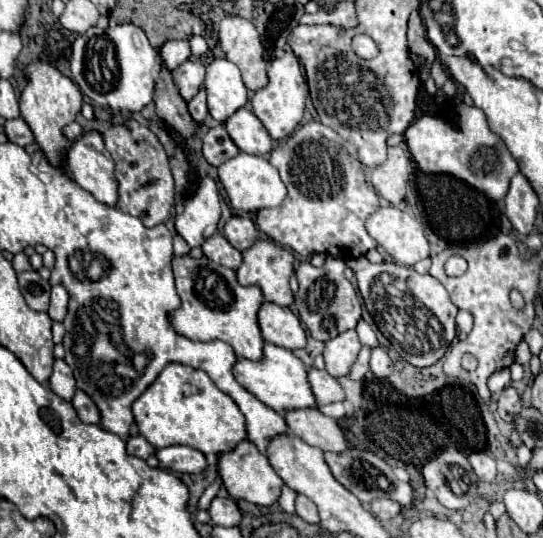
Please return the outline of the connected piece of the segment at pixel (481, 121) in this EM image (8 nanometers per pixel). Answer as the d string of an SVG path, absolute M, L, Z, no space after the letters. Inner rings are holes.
M462 103L458 113L458 127L452 127L450 123L434 115L420 117L404 131L404 141L424 173L454 175L480 189L494 201L502 201L506 197L510 179L518 173L516 159L510 155L504 141L494 131L490 131L484 111L474 105L466 107Z

